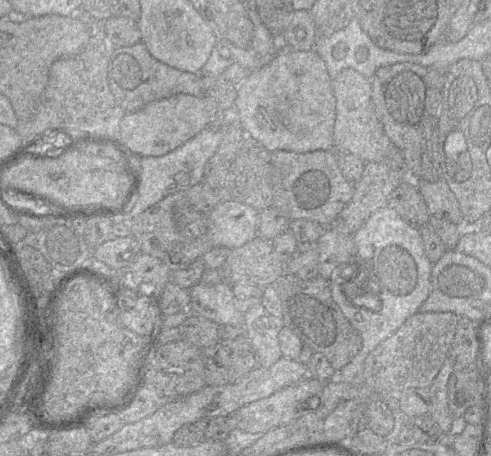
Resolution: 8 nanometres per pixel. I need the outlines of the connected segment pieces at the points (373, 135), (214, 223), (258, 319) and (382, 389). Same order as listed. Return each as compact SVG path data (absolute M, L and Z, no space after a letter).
M346 68L332 80L332 91L336 98L334 151L354 154L365 163L382 161L394 144L377 116L371 80L352 68Z
M236 200L217 204L207 215L208 234L214 247L239 248L258 235L260 211Z
M262 303L252 306L244 314L245 336L252 344L257 366L270 367L282 357L278 333L282 319L272 316Z
M417 312L409 317L365 359L365 385L375 393L396 394L410 387L429 388L448 356L458 319L452 312Z

